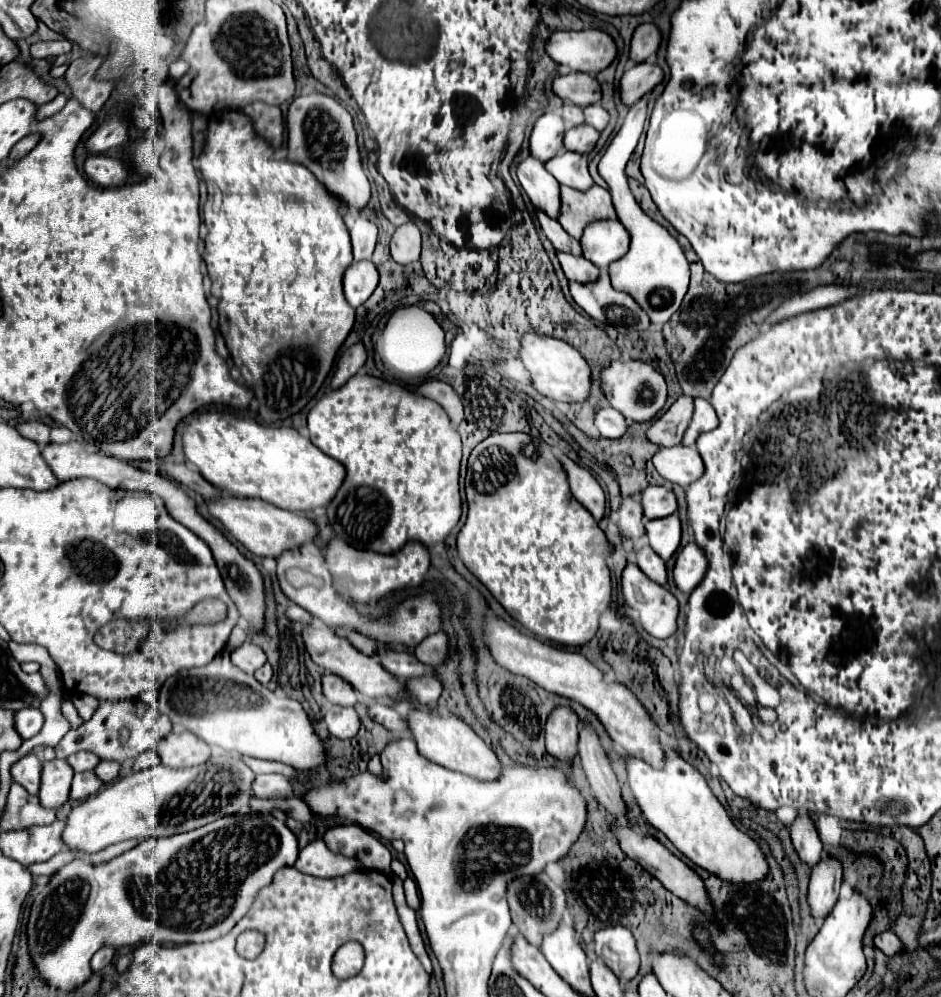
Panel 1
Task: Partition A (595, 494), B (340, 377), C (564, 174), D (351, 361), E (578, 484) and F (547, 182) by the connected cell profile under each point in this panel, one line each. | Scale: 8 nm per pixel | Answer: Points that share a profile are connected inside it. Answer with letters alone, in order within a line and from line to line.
A E
B D
C
F

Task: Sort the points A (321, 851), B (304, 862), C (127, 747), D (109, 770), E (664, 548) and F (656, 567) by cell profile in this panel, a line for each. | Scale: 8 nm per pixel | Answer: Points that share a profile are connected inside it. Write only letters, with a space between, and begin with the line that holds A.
A B
C
D
E
F

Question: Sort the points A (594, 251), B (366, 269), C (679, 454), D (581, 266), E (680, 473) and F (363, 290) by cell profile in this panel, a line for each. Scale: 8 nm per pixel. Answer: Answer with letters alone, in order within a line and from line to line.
A
B F
C E
D

